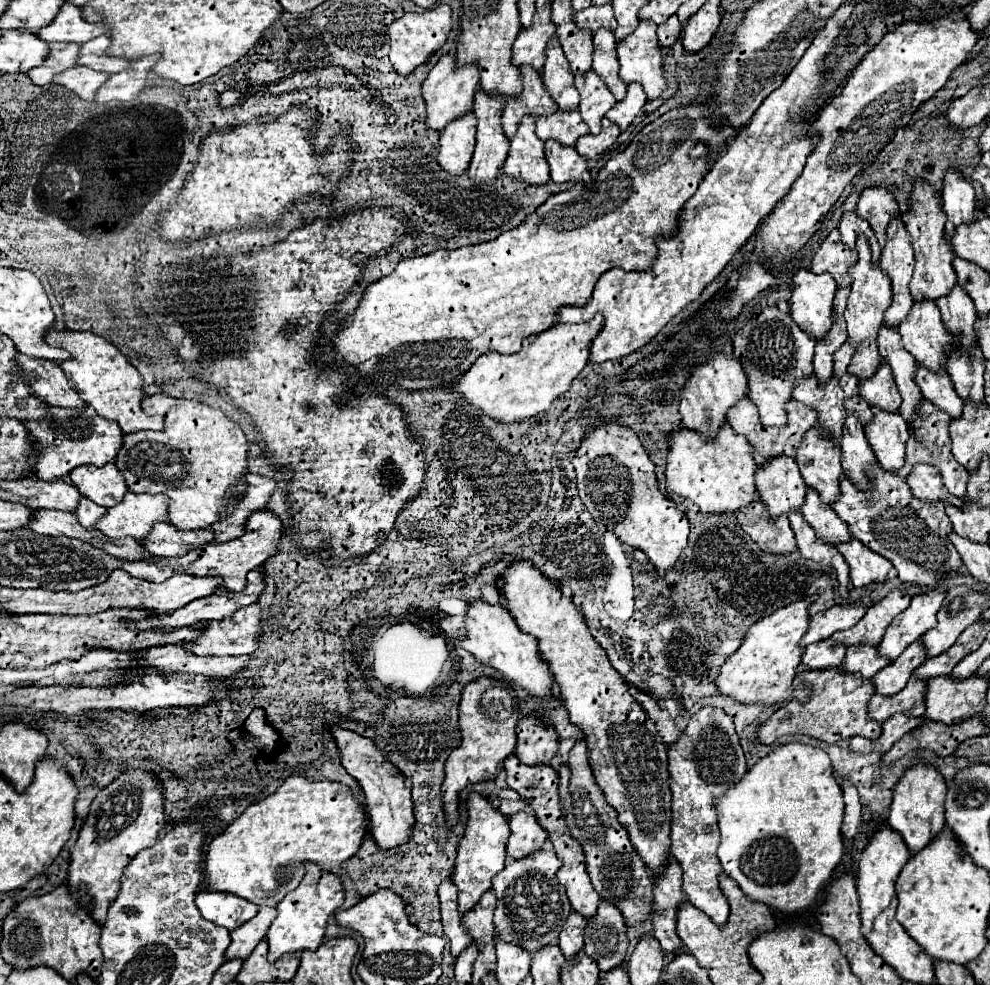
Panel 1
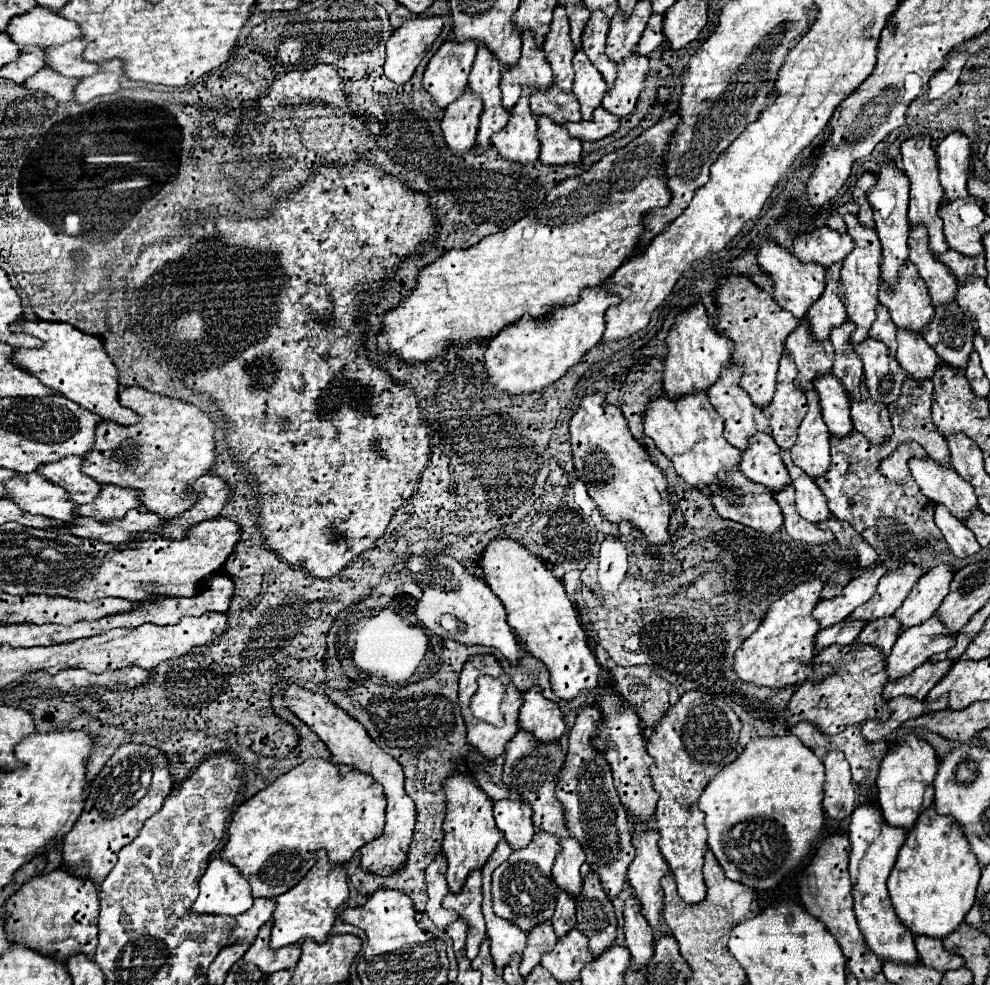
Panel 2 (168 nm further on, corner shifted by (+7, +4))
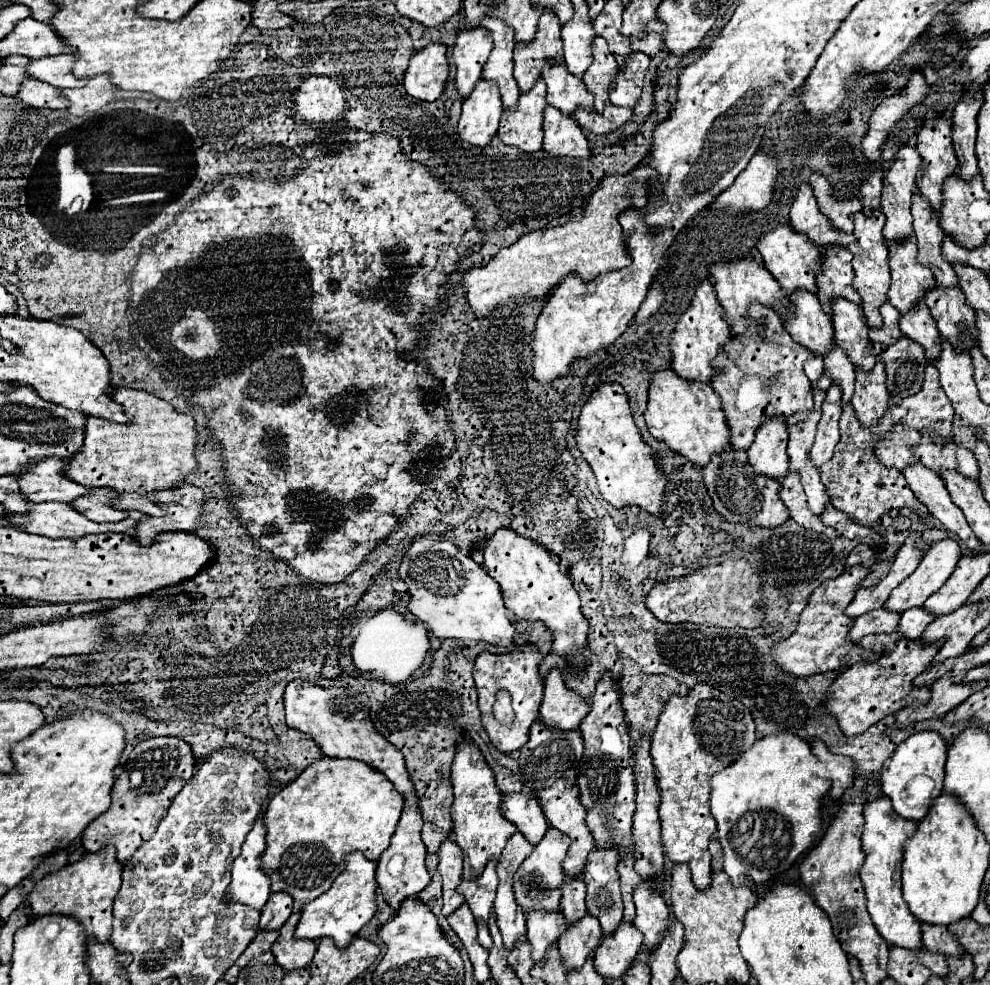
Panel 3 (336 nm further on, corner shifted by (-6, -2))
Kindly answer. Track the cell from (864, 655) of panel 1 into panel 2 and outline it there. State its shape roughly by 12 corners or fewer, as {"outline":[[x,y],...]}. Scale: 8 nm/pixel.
{"outline":[[893,616],[873,620],[857,642],[881,648],[887,656],[897,636],[899,622]]}

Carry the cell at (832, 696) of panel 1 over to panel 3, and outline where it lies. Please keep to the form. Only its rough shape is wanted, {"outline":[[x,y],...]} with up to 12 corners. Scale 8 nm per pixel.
{"outline":[[902,632],[864,636],[880,652],[840,674],[820,714],[846,736],[930,698],[912,682],[942,640],[920,644]]}

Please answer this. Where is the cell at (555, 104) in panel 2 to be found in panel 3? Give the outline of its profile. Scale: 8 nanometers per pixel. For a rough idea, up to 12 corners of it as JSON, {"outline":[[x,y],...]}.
{"outline":[[550,58],[542,78],[546,102],[564,114],[592,108],[594,98],[564,62]]}

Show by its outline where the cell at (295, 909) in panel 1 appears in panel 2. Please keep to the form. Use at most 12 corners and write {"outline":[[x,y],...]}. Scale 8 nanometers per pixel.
{"outline":[[321,852],[277,896],[269,946],[325,942],[347,874]]}

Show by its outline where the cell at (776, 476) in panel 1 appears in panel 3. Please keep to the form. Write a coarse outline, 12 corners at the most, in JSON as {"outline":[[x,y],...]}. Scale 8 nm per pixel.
{"outline":[[780,416],[760,424],[748,448],[758,474],[784,478],[788,430]]}

